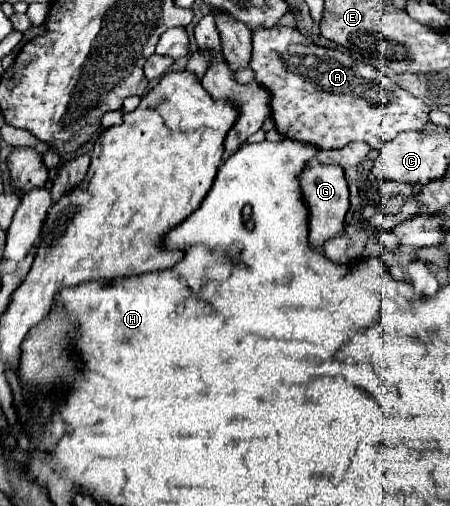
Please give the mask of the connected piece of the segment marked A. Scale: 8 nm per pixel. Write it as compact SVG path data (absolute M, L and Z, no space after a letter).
M278 24L272 28L252 30L250 68L254 70L256 82L266 86L272 96L270 108L272 108L276 130L290 140L298 140L298 142L312 144L316 148L326 148L326 150L342 148L350 142L360 140L360 142L366 142L372 150L380 150L390 138L396 138L396 134L406 130L424 134L426 126L430 124L430 118L428 118L430 110L420 98L412 96L392 80L388 80L378 68L356 62L354 58L338 50L316 46L314 42L306 40L296 28Z

